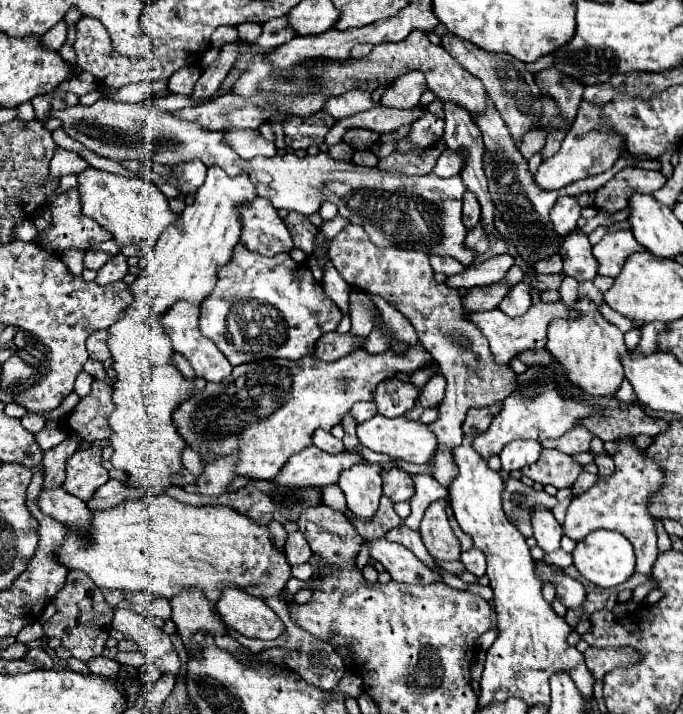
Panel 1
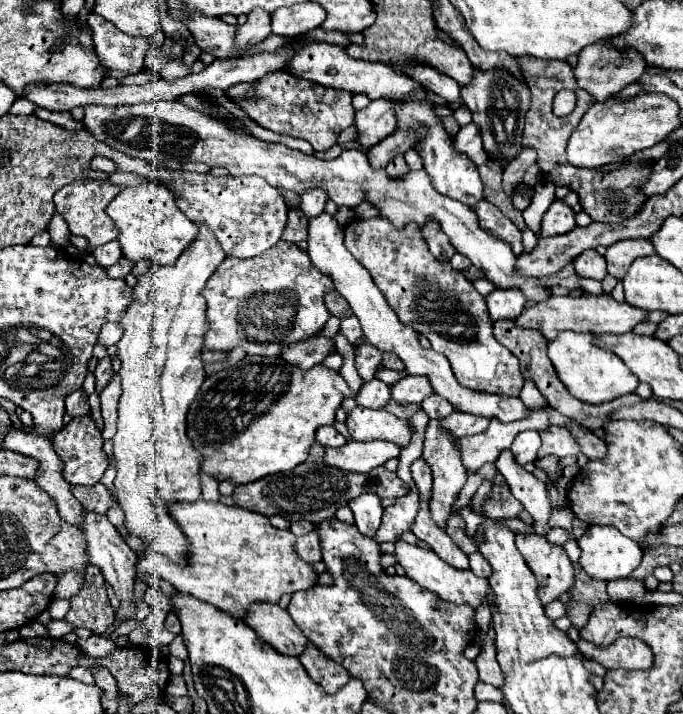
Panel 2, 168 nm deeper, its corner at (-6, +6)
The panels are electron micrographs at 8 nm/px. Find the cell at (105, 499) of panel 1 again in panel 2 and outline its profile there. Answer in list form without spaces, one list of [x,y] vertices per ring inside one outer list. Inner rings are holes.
[[[96,484],[96,486],[70,486],[72,496],[88,510],[88,512],[100,512],[106,514],[110,504],[112,504],[112,494],[104,484]]]

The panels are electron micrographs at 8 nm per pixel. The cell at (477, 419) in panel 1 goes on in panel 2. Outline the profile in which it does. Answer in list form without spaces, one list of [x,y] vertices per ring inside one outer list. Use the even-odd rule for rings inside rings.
[[[454,412],[452,416],[448,416],[440,422],[440,428],[454,438],[464,438],[464,436],[484,432],[484,428],[488,428],[488,422],[490,420],[476,420],[476,416],[466,416],[464,412]]]

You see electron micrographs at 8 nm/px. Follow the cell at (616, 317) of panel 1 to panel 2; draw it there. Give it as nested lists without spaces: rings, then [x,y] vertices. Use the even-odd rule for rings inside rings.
[[[581,278],[580,286],[584,292],[589,294],[600,295],[604,293],[602,283],[597,280]]]

